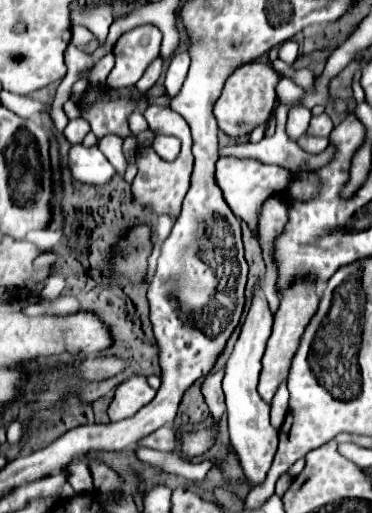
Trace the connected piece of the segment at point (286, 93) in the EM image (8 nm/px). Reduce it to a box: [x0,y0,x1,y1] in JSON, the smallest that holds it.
[276,78,304,102]

